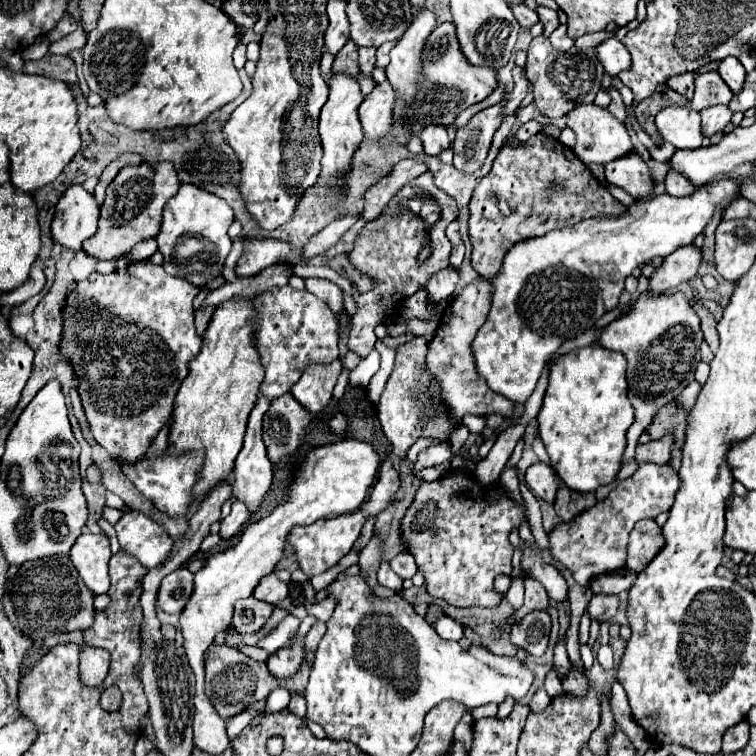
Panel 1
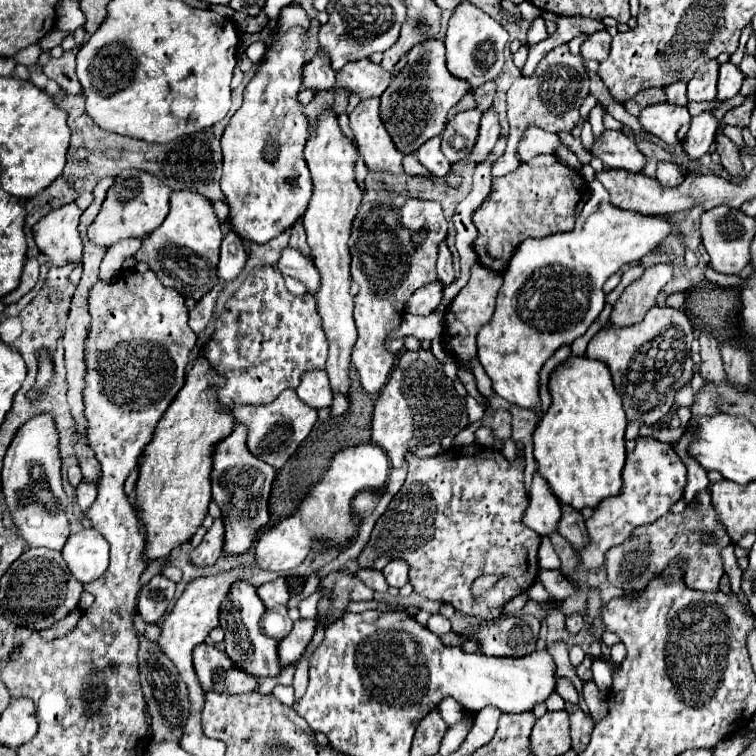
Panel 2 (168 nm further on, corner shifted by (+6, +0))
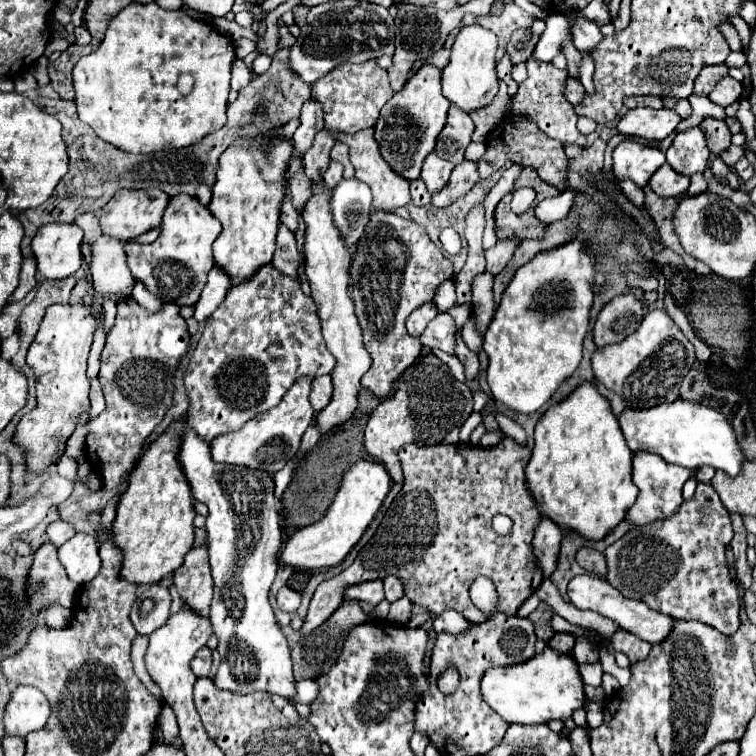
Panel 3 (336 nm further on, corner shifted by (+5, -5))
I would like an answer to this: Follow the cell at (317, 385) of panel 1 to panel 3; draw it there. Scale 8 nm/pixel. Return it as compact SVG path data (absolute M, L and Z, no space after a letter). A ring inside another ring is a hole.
M320 375L312 381L312 393L310 393L310 401L314 411L324 409L330 403L332 397L332 379L330 375Z

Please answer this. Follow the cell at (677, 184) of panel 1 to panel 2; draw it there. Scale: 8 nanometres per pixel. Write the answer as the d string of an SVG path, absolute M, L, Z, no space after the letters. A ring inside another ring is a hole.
M659 162L657 166L657 180L661 186L679 186L685 178L679 168L671 162Z

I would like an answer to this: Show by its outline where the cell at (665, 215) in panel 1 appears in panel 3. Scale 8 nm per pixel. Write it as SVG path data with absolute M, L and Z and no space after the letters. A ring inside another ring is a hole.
M580 241L542 251L516 271L484 335L484 351L490 359L490 365L486 369L488 385L496 401L502 401L508 409L514 409L518 413L534 413L576 371L582 359L582 339L588 331L588 317L594 299L594 275L594 259Z

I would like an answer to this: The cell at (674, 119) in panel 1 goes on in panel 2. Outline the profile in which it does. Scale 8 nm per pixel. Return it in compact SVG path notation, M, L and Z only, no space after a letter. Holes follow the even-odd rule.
M653 104L645 108L639 114L639 122L643 128L655 136L659 136L663 142L667 142L669 148L681 146L681 140L677 138L677 132L683 124L689 124L689 110L687 106L675 106L675 104Z

